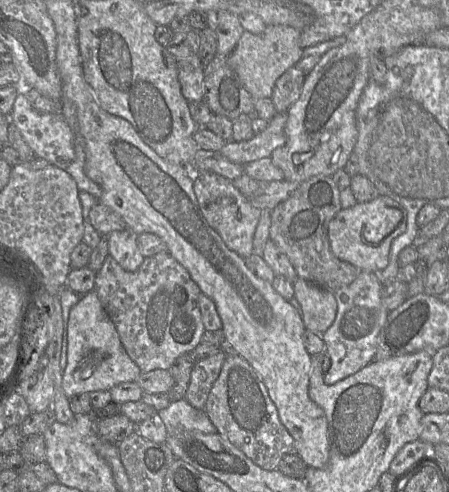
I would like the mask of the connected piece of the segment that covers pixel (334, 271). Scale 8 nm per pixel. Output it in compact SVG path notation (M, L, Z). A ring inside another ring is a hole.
M317 175L301 182L291 197L271 211L269 238L287 255L297 276L333 293L351 284L360 272L354 265L337 258L330 248L328 225L341 209L340 189L332 176Z

